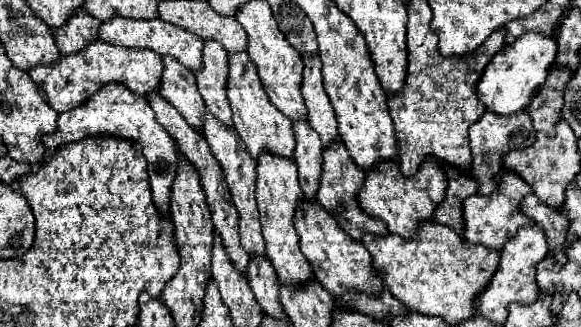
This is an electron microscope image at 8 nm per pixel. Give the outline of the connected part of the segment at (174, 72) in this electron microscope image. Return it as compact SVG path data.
M164 58L162 64L164 64L162 96L186 118L190 128L202 136L204 100L196 88L196 76L190 74L190 70L186 70L184 66L178 66L174 58Z

